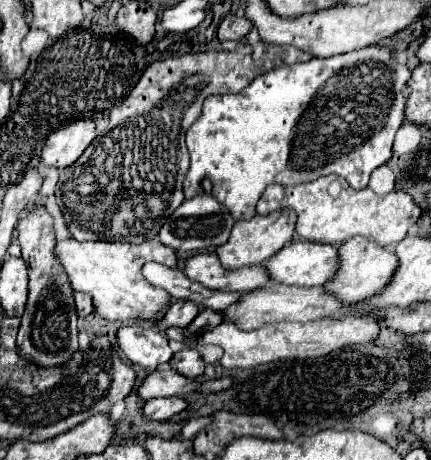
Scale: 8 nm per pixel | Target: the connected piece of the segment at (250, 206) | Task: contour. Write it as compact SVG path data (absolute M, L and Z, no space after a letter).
M368 46L362 50L354 50L354 52L346 52L346 54L338 54L338 56L330 56L330 58L312 58L304 64L292 64L292 66L280 66L274 70L268 70L260 76L256 76L250 86L246 86L242 92L238 94L224 94L224 96L208 96L202 108L200 118L188 128L186 132L186 146L190 150L190 170L186 174L184 180L184 196L186 198L194 198L198 194L202 194L202 180L210 180L212 184L212 194L216 200L220 200L234 216L234 220L248 220L254 216L256 212L256 202L262 196L262 192L266 190L266 186L270 184L284 184L284 186L296 186L302 182L312 182L320 176L326 174L338 174L342 178L348 180L348 184L356 190L366 188L368 186L368 178L372 174L372 170L376 170L380 164L386 164L392 158L392 142L394 136L398 132L398 128L404 122L404 88L410 80L410 68L404 62L398 62L390 48L380 48L380 46Z

